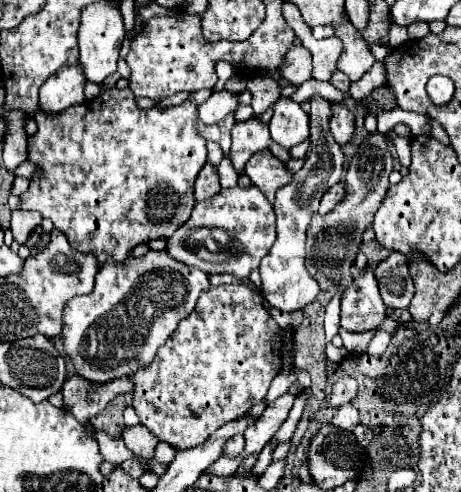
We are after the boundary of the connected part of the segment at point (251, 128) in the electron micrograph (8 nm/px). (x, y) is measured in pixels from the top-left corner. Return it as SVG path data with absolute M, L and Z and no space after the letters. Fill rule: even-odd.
M250 118L246 122L238 122L232 128L232 150L230 150L230 160L232 160L234 170L238 174L242 174L248 158L260 150L270 150L280 162L292 160L290 150L280 148L280 144L276 144L272 140L266 124L258 122L256 118Z

